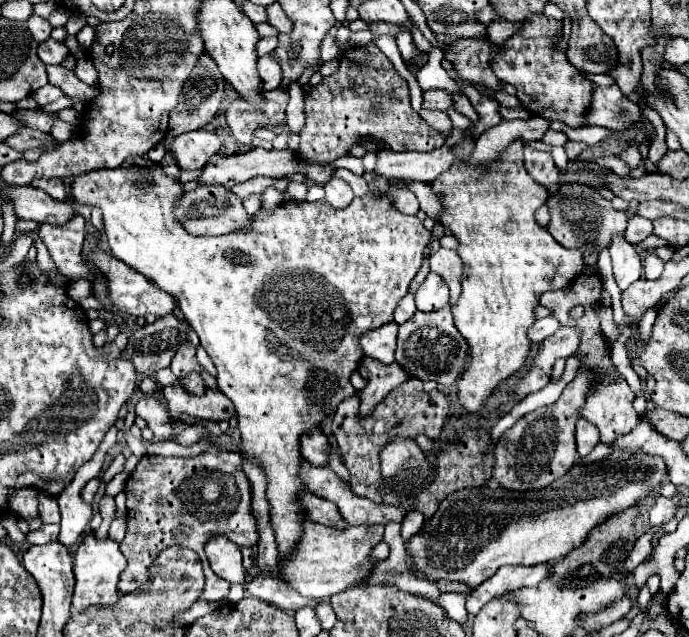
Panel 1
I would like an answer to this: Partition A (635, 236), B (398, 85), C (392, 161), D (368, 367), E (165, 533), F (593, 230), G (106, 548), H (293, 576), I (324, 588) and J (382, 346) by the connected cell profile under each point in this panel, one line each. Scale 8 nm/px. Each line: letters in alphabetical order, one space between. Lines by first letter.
A
B
C
D
E
F
G
H I
J

